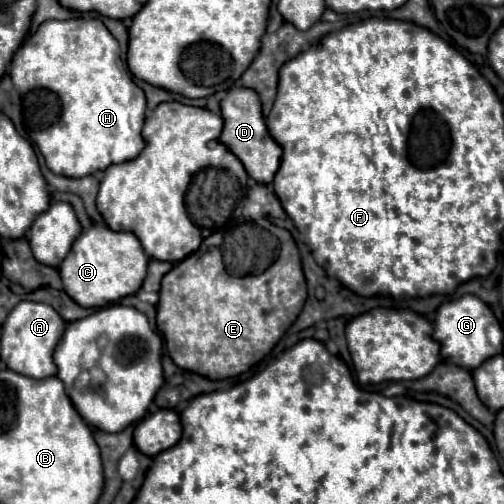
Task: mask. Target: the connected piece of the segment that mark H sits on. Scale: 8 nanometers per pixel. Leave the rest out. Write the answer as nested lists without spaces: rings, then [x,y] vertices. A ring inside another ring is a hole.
[[[70,18],[42,22],[14,54],[10,76],[22,98],[24,122],[28,118],[28,138],[38,146],[46,166],[54,174],[82,178],[106,170],[110,164],[134,160],[142,152],[144,140],[140,130],[146,114],[146,96],[132,82],[132,74],[120,58],[118,40],[108,32],[102,20]]]

